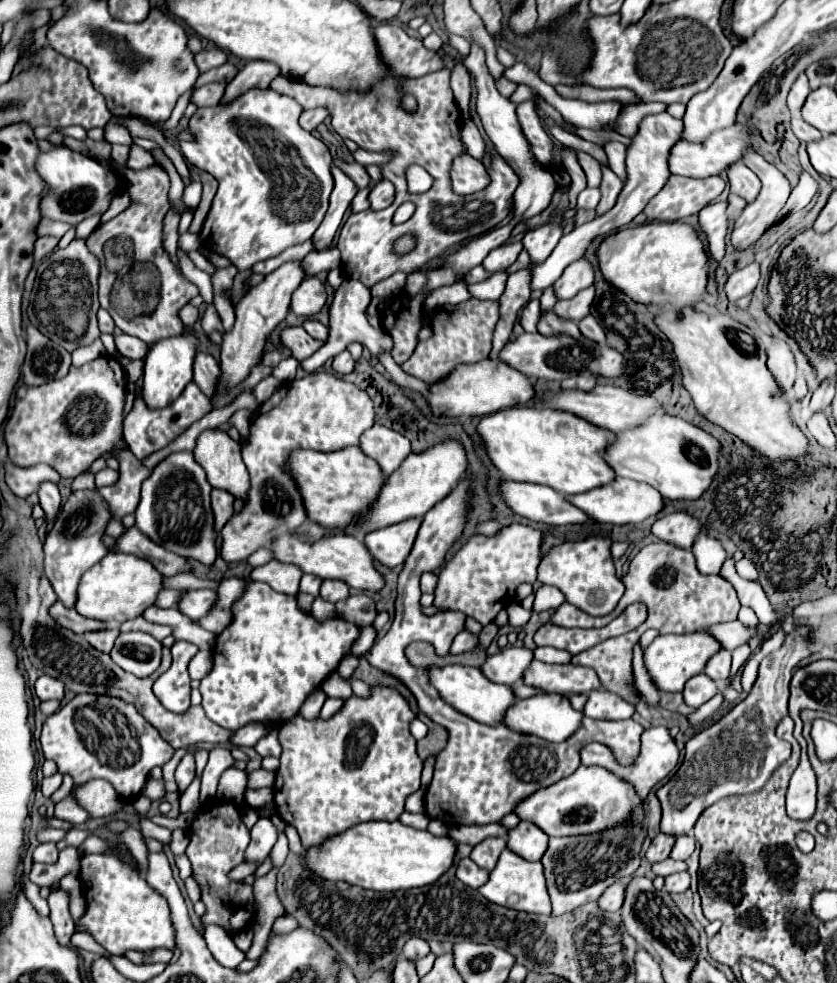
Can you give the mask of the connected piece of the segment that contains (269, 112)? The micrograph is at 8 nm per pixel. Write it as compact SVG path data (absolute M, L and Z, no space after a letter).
M250 89L240 97L220 103L210 109L196 109L188 121L188 129L196 141L180 143L188 163L208 171L220 181L216 197L212 201L212 211L204 223L206 245L210 251L224 255L238 269L250 269L258 261L280 255L284 249L304 243L314 235L318 223L328 209L328 199L332 193L332 155L328 147L312 137L298 125L302 107L286 95L268 89Z

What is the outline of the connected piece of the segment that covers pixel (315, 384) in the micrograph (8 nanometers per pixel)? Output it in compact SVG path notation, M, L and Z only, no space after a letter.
M310 373L280 385L252 415L250 437L242 447L242 459L250 473L250 495L244 507L220 531L220 555L226 561L244 561L276 533L278 527L294 529L306 521L302 497L284 471L288 453L294 449L338 451L360 443L360 435L374 425L374 405L354 383L330 373Z

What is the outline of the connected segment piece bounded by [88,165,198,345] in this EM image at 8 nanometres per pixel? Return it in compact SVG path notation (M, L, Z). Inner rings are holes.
M158 165L142 171L126 171L124 185L132 195L134 205L130 205L124 213L116 215L108 223L98 225L88 239L88 247L100 259L100 305L114 317L116 325L126 335L134 335L152 345L160 339L180 335L184 331L178 311L198 295L198 287L186 281L162 245L164 217L170 209L168 173L162 167L158 169ZM148 245L154 247L154 253L146 249ZM124 271L128 273L128 279L122 279ZM145 293L159 293L159 297L145 297Z

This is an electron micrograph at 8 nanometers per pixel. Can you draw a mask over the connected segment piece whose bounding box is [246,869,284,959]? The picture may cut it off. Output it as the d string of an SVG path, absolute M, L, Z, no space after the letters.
M272 869L268 875L258 877L252 885L254 889L254 899L256 899L256 915L254 915L254 943L252 947L246 951L248 959L258 959L264 951L266 939L270 935L270 929L274 925L274 921L284 915L282 903L276 895L276 873L278 869Z

